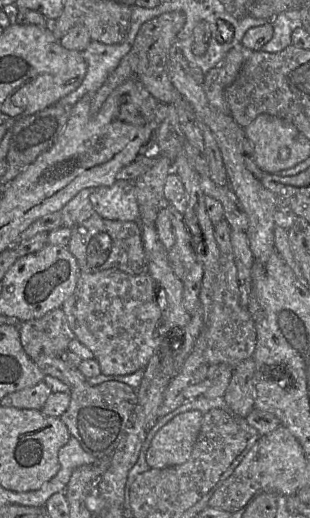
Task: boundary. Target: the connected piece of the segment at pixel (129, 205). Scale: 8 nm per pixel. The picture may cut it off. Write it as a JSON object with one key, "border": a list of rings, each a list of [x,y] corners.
{"border":[[[117,180],[111,186],[96,187],[90,195],[90,202],[95,213],[102,218],[132,222],[140,219],[134,181]]]}

